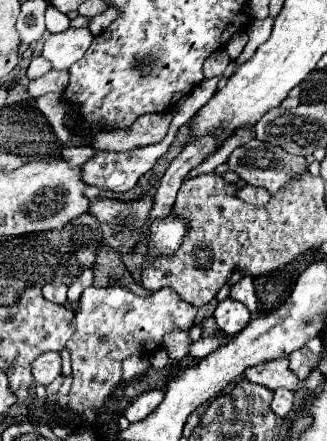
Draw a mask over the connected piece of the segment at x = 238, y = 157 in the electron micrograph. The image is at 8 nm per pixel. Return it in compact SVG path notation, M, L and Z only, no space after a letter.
M255 138L233 150L227 164L231 172L237 172L247 184L255 188L265 188L269 194L275 194L283 184L287 184L287 180L291 180L291 176L299 176L299 172L305 172L307 168L303 156L291 156L283 148L273 144L263 144L261 140Z

